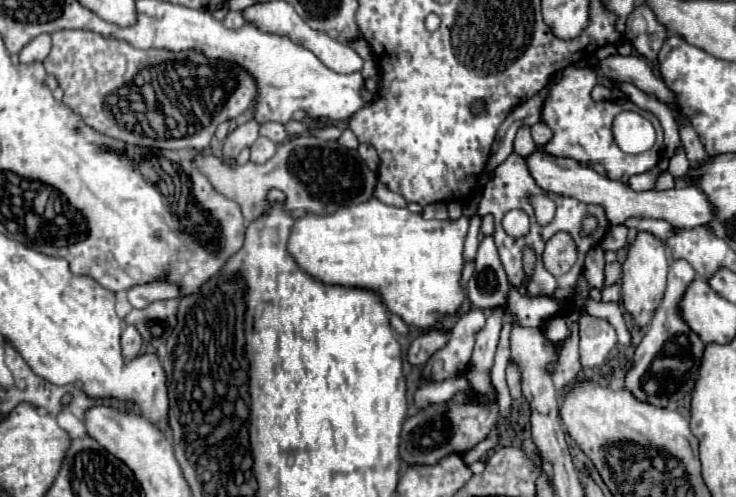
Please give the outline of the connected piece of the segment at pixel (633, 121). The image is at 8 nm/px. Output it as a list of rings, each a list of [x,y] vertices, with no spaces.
[[[625,111],[625,119],[613,121],[613,139],[625,153],[643,153],[653,147],[655,129],[639,113]]]

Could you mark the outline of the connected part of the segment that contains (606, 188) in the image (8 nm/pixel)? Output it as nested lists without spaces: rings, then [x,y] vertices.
[[[535,151],[533,155],[529,155],[527,165],[529,165],[533,179],[537,181],[537,185],[541,189],[579,199],[583,203],[593,203],[593,205],[603,207],[611,225],[621,225],[629,217],[637,217],[637,219],[651,217],[651,219],[665,219],[677,229],[695,229],[699,225],[705,225],[713,217],[711,203],[693,185],[687,185],[683,189],[665,189],[665,191],[657,191],[657,189],[633,191],[629,183],[613,181],[605,175],[599,175],[597,171],[593,171],[589,167],[583,167],[575,159],[553,157],[545,151]]]

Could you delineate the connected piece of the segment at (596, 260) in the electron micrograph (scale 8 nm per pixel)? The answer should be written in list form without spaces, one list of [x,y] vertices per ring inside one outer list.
[[[601,245],[593,247],[585,259],[585,279],[589,281],[589,287],[597,287],[601,289],[603,287],[603,279],[605,279],[605,259],[603,259],[603,249]]]

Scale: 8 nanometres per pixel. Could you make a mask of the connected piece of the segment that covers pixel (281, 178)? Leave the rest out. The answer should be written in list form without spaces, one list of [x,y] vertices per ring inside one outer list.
[[[313,135],[291,137],[277,147],[277,153],[263,165],[245,163],[229,165],[215,155],[197,153],[193,157],[195,167],[211,181],[217,193],[241,205],[243,217],[253,221],[269,209],[267,191],[277,187],[287,195],[285,207],[291,213],[315,213],[327,215],[343,205],[357,205],[373,199],[377,175],[361,161],[357,151],[349,151],[337,141],[321,141]]]

